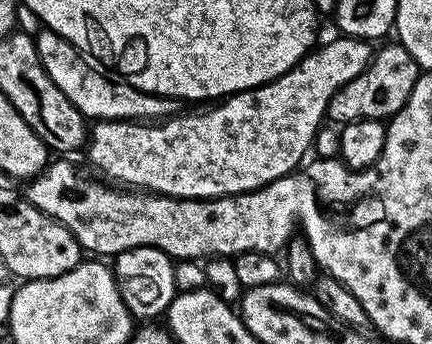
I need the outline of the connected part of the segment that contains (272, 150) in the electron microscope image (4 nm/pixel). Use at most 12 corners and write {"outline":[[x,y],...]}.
{"outline":[[338,35],[203,113],[97,122],[107,182],[207,201],[303,164],[372,60]]}

